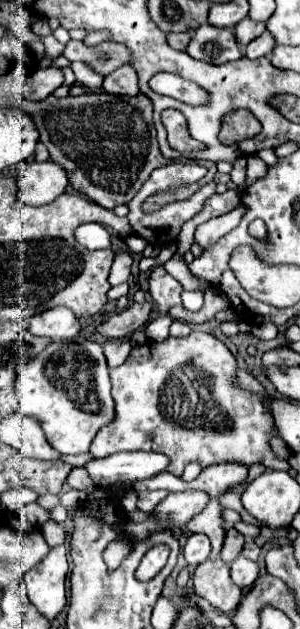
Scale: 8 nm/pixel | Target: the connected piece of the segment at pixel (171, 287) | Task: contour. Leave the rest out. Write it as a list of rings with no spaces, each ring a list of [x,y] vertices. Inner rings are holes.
[[[158,266],[150,274],[150,296],[160,314],[166,314],[172,306],[180,304],[180,294],[182,294],[182,284],[172,278],[164,266]]]

